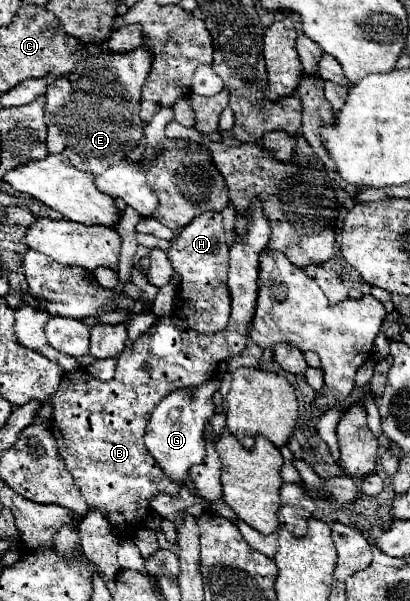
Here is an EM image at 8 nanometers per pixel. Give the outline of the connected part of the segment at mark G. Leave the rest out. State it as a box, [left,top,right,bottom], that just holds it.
[144,380,218,482]

